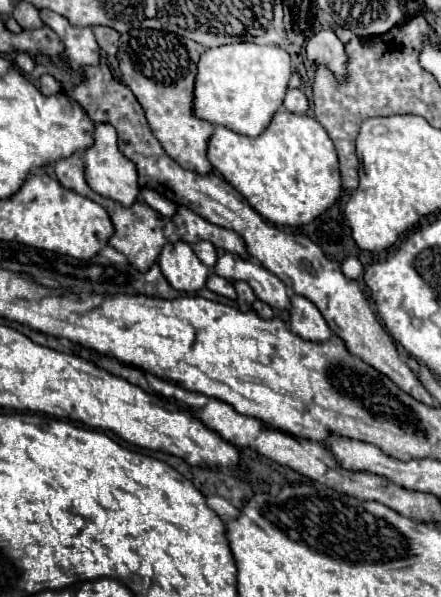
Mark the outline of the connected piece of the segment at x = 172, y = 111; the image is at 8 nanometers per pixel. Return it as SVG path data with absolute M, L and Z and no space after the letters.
M130 30L120 36L118 62L124 84L130 86L144 108L148 126L162 148L180 166L206 174L212 166L206 158L206 146L212 136L212 124L192 116L192 88L196 62L206 48L194 40L176 36L166 30Z

